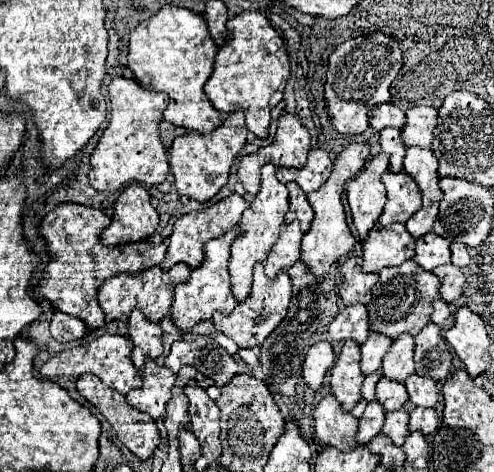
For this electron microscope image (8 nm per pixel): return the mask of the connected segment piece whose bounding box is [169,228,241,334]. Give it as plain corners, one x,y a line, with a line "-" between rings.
233,228
227,234
223,234
221,238
209,240
205,244
205,262
191,272
191,278
187,282
183,282
175,288
175,298
173,298
169,316
175,322
175,326
181,330
181,334
191,332
191,328
203,320
211,320
213,312
231,314
231,310
237,306
237,300
231,294
231,280
229,280
227,264
229,264
229,256
231,256
229,248
239,234
241,234
239,228

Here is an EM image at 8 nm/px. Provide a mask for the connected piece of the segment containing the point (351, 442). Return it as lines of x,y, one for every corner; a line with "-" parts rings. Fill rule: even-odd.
325,396
315,410
315,438
321,446
335,446
337,450
353,450
357,446
357,418
343,412
333,396

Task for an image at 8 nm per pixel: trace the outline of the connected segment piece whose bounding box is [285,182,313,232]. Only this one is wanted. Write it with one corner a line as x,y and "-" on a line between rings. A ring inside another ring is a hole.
295,182
287,184
287,190
289,190
289,212
285,216
285,222
299,220
301,230
307,232
311,226
311,220
313,220
313,210
305,198
305,192

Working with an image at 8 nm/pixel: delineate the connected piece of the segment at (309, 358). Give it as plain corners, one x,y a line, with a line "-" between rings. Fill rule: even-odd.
317,342
309,348
303,362
303,382
313,390
319,390
327,370
335,364
335,352
329,342

